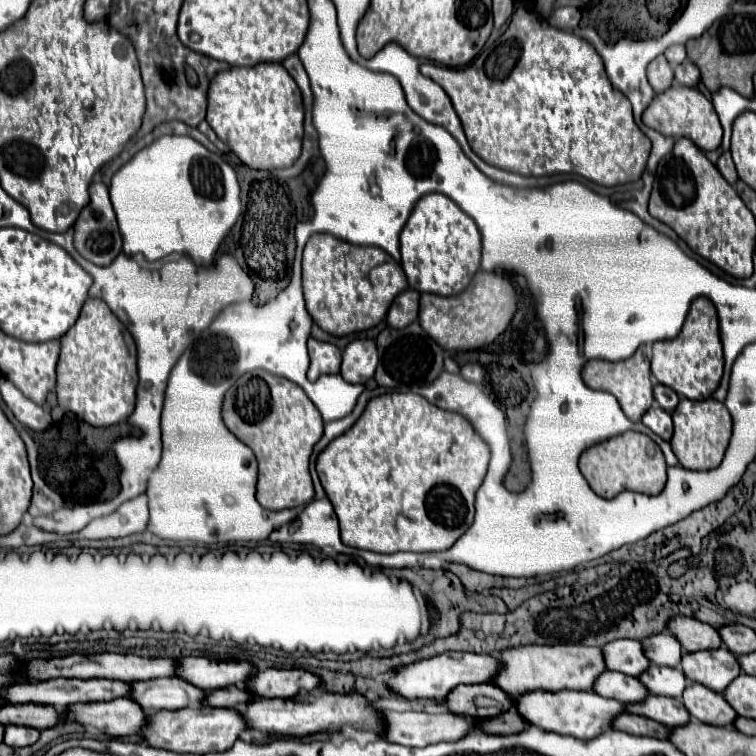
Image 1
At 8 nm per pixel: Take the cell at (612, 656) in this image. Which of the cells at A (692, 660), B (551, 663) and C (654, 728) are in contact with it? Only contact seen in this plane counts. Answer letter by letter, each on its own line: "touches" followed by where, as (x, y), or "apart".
A: apart
B: touches (604, 658)
C: apart

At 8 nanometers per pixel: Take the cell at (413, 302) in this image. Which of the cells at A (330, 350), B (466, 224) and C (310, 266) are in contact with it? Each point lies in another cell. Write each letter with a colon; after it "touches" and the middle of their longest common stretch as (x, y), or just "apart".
A: apart
B: touches (415, 289)
C: touches (392, 301)

